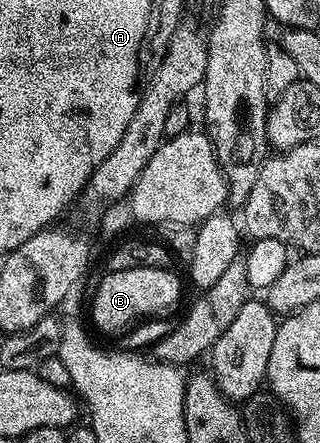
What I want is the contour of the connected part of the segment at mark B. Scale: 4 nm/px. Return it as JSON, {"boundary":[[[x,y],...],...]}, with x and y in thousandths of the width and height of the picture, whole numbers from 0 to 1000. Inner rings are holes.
{"boundary":[[[416,605],[397,612],[322,616],[294,675],[281,682],[281,718],[319,754],[369,754],[441,718],[481,718],[531,700],[569,673],[569,637],[547,612],[500,605]]]}

